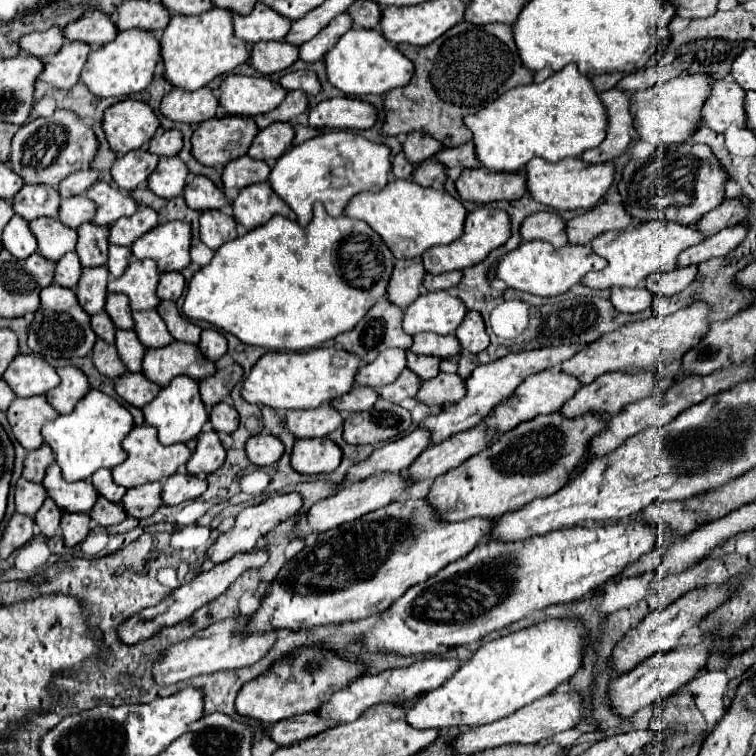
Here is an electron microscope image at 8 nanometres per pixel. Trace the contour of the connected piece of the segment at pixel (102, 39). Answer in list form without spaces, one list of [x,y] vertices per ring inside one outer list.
[[[89,10],[79,20],[69,22],[65,26],[67,40],[87,42],[91,46],[103,46],[109,40],[113,40],[117,34],[119,34],[117,24],[111,20],[109,14],[99,10]]]

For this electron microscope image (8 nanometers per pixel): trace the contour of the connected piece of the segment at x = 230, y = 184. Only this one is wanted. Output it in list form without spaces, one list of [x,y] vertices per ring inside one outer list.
[[[247,154],[229,162],[223,170],[223,186],[225,188],[245,188],[255,182],[265,182],[271,168],[263,160],[253,160]]]

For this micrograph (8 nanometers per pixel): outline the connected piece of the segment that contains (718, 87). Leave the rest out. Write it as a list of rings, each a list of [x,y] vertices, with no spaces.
[[[717,80],[703,106],[703,124],[715,132],[725,132],[733,124],[745,128],[745,90],[737,82]]]

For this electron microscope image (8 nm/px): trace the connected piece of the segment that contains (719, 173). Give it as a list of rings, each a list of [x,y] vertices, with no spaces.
[[[683,142],[677,148],[661,148],[647,160],[631,160],[619,182],[621,202],[627,212],[645,220],[645,212],[651,212],[655,220],[671,220],[679,224],[697,224],[705,212],[717,208],[725,200],[725,184],[729,174],[717,162],[713,150],[707,144]]]

